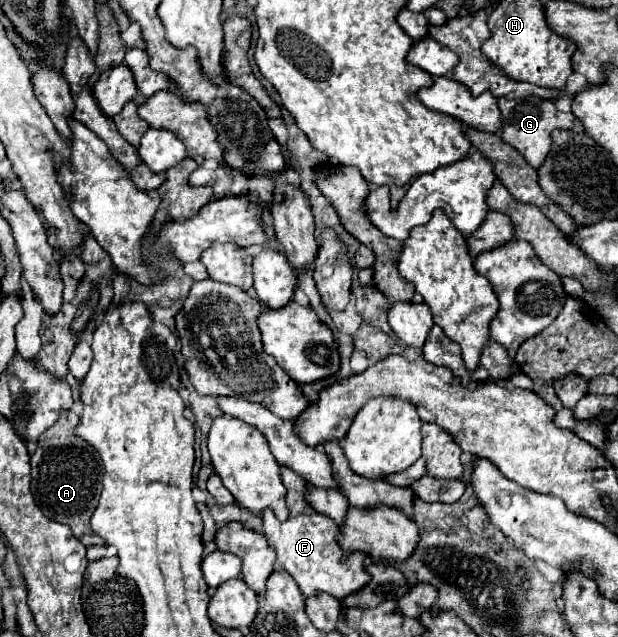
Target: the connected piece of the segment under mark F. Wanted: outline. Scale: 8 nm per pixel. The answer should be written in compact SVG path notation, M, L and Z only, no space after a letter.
M288 466L282 468L282 482L288 490L286 494L286 506L288 506L288 520L280 522L272 510L262 512L262 524L264 524L264 536L268 544L278 554L278 564L296 580L304 596L312 596L318 592L328 592L334 598L342 600L344 596L358 592L364 584L368 584L370 576L364 572L364 552L352 552L348 558L346 552L338 544L338 526L328 516L316 512L308 502L306 496L310 492L308 480L304 480L300 474L292 472Z

